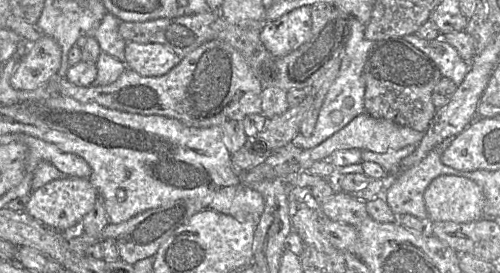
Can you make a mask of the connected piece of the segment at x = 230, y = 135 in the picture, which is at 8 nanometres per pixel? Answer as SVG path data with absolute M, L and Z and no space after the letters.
M222 40L208 41L181 59L162 76L141 76L126 68L113 83L80 87L63 78L59 92L80 103L98 103L103 107L140 115L162 115L174 118L188 127L219 127L225 145L232 155L247 141L243 120L249 114L262 114L260 81L242 55Z

